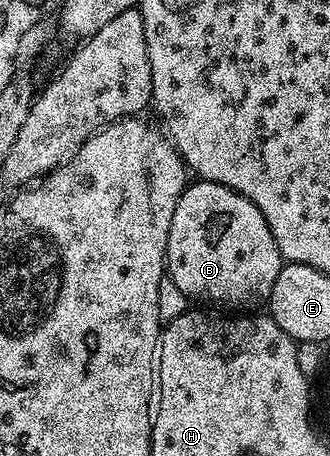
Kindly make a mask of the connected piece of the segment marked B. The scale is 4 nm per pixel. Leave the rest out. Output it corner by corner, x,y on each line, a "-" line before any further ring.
198,179
187,184
172,215
165,268
170,282
180,287
185,297
194,303
207,301
210,304
207,306
217,307
222,311
257,310
254,309
257,305
265,306
269,302
272,283
276,283
276,275
280,275
283,264
280,251
276,247
276,239
272,239
272,231
264,215
260,215
258,208
248,198
220,183

